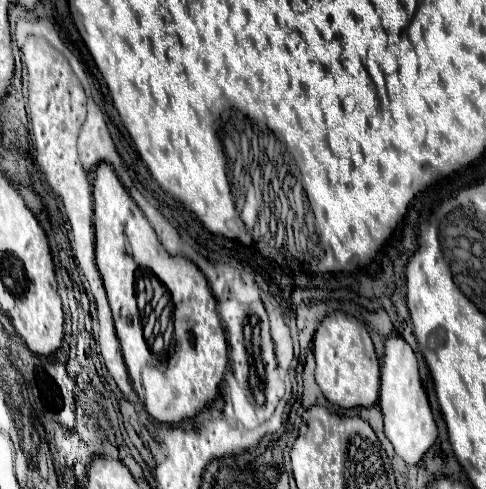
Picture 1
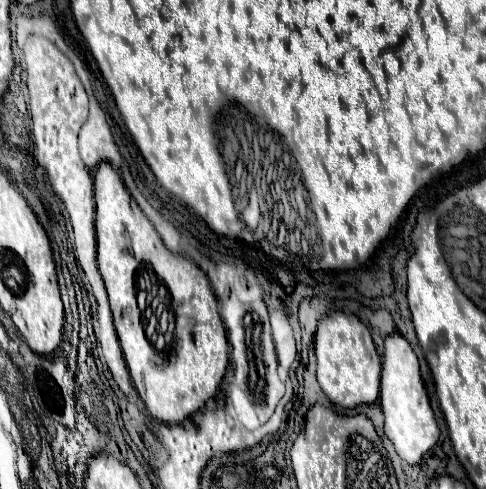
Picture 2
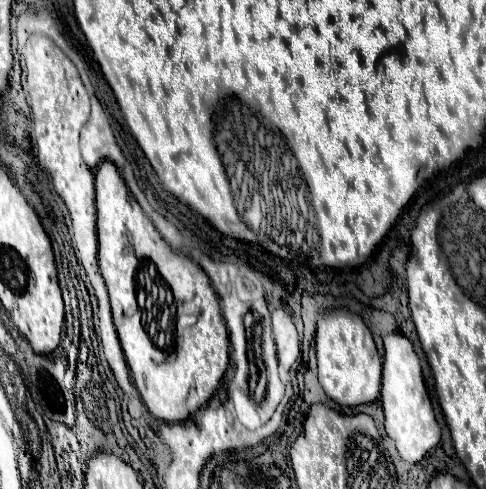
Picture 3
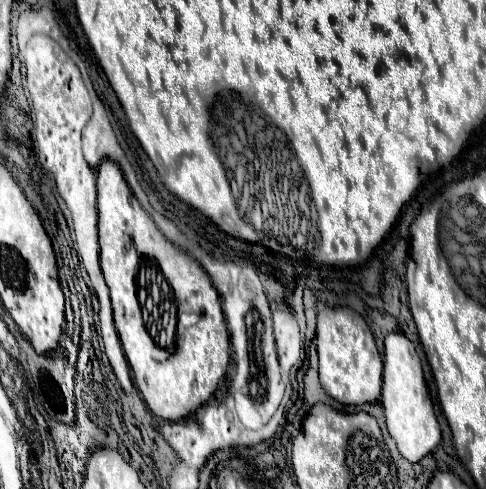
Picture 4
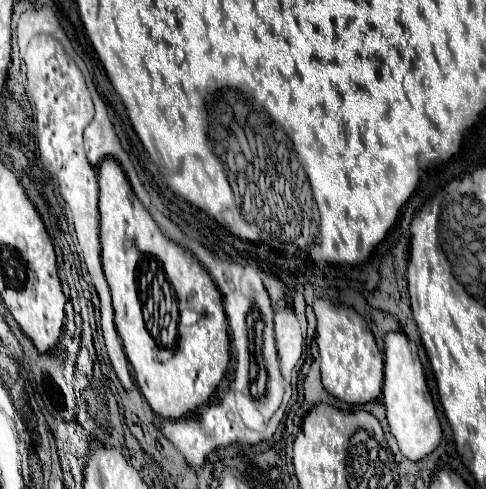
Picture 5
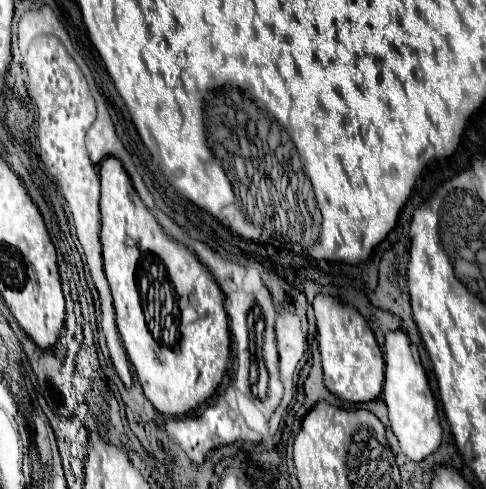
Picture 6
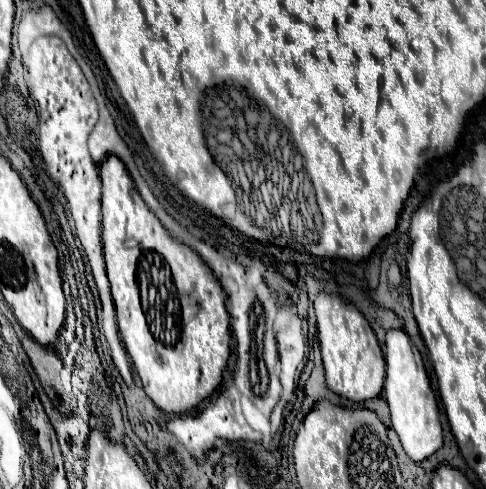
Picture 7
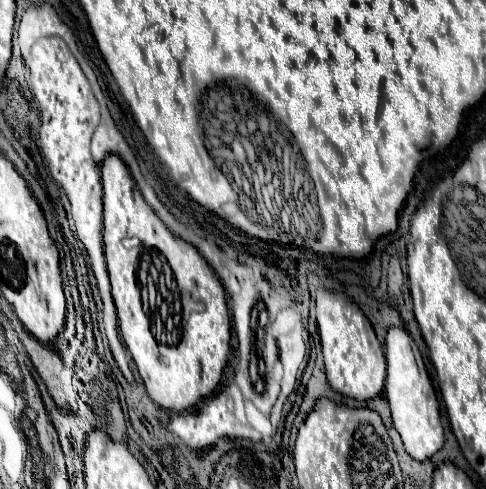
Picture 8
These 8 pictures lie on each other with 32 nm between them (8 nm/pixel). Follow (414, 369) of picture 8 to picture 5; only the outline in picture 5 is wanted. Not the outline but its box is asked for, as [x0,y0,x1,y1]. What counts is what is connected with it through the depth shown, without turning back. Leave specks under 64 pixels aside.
[382,332,442,460]

